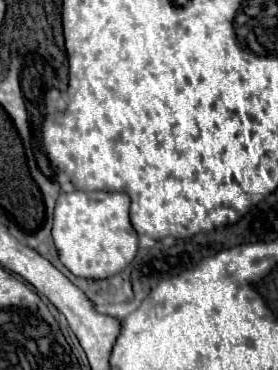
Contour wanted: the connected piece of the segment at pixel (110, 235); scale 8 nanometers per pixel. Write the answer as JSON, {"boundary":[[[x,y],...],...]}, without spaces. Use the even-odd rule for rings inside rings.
{"boundary":[[[82,192],[60,194],[54,208],[52,238],[60,262],[80,278],[102,280],[122,272],[136,256],[138,234],[130,218],[130,198],[124,192]]]}

